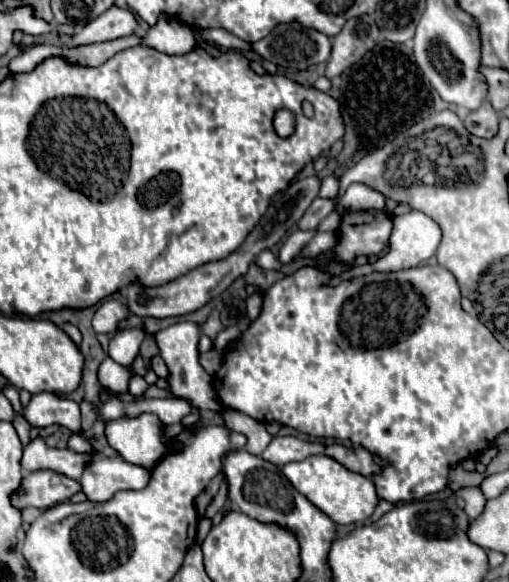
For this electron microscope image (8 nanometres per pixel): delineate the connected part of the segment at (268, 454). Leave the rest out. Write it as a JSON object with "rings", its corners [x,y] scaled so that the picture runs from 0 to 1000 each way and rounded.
{"rings":[[[538,751],[534,761],[519,771],[515,789],[538,796],[542,802],[554,802],[574,792],[593,792],[609,782],[637,778],[640,765],[637,761],[613,761],[613,758],[593,758],[585,751]]]}

